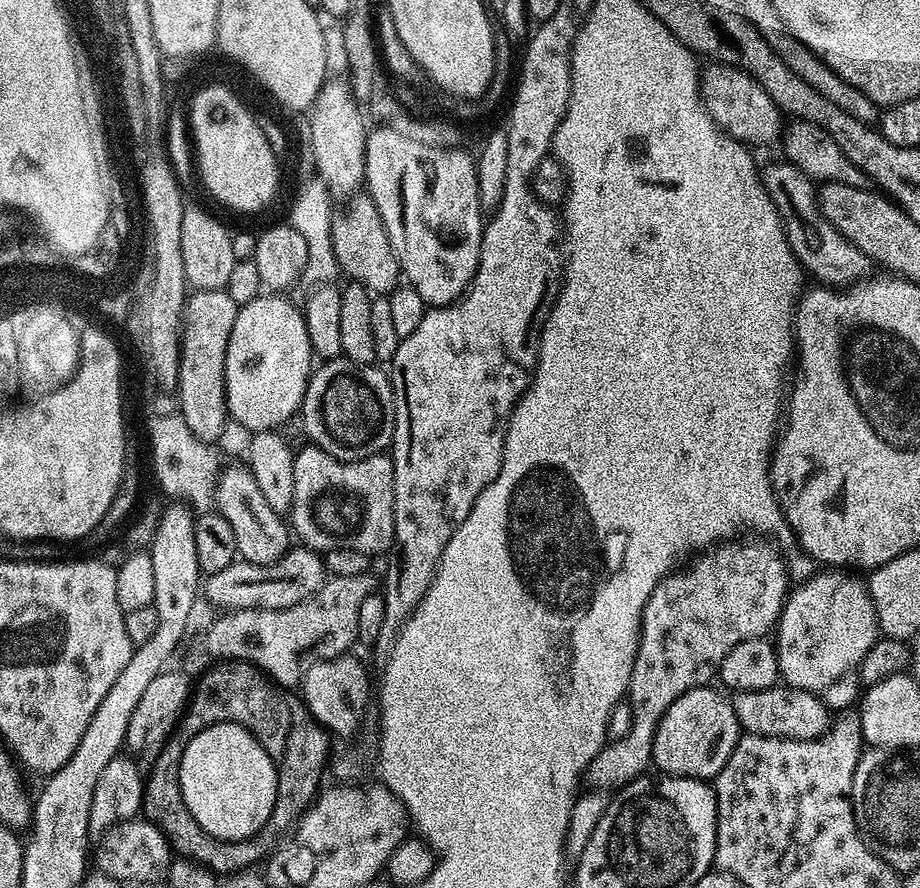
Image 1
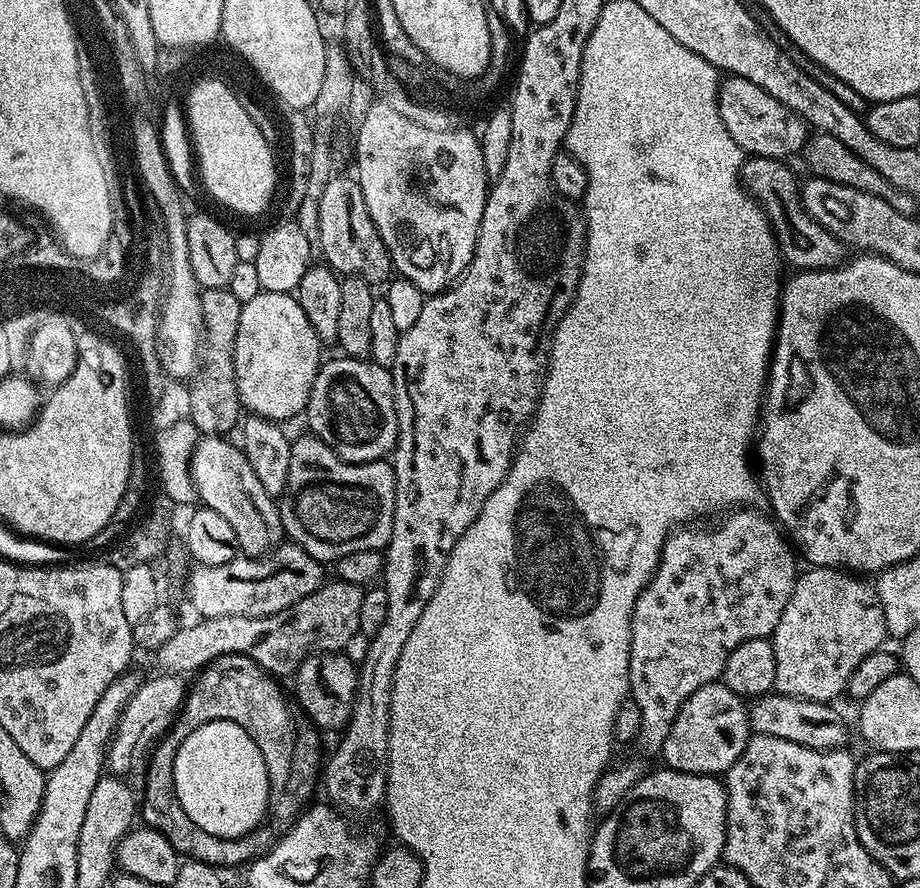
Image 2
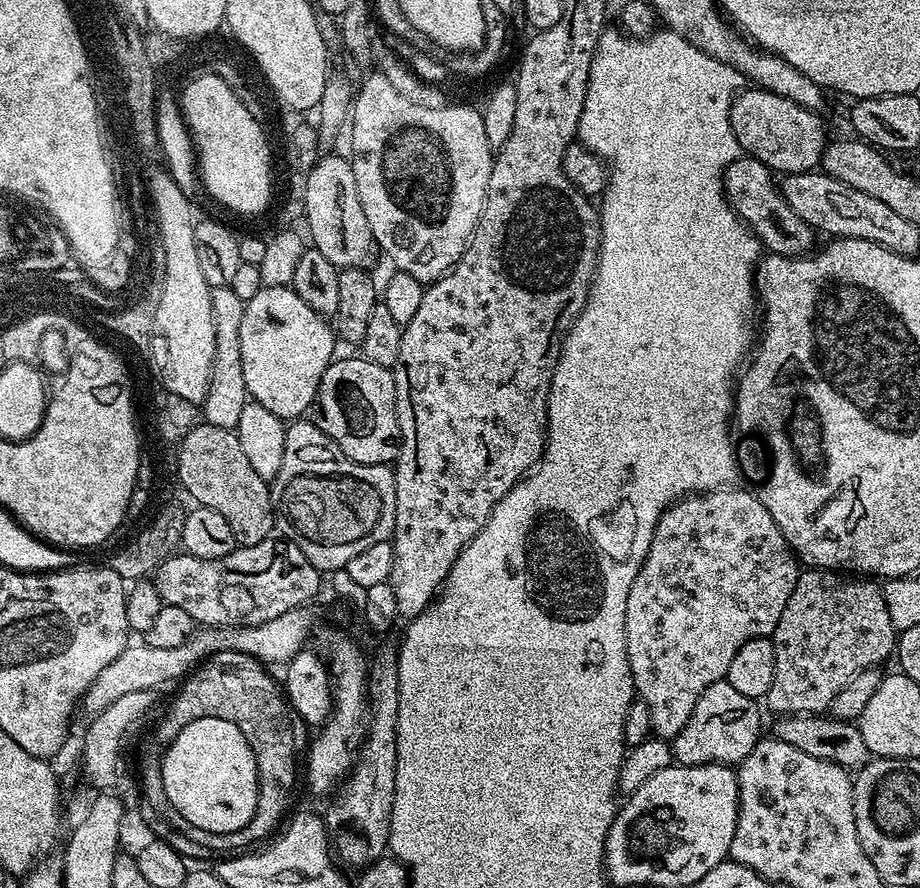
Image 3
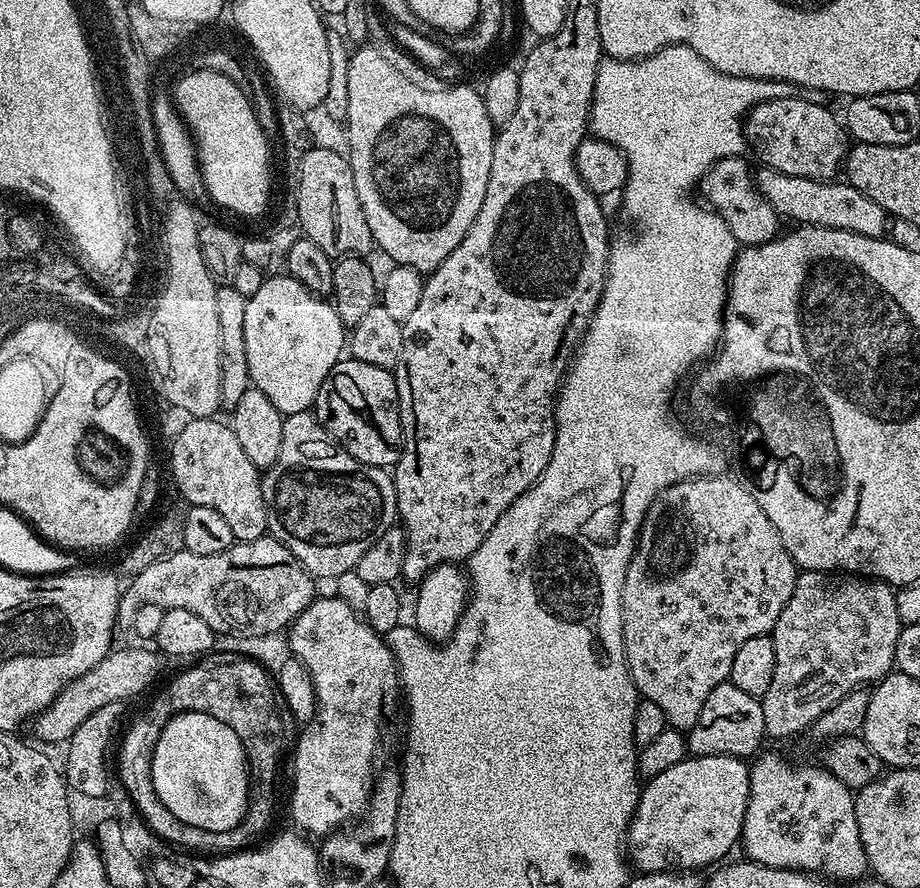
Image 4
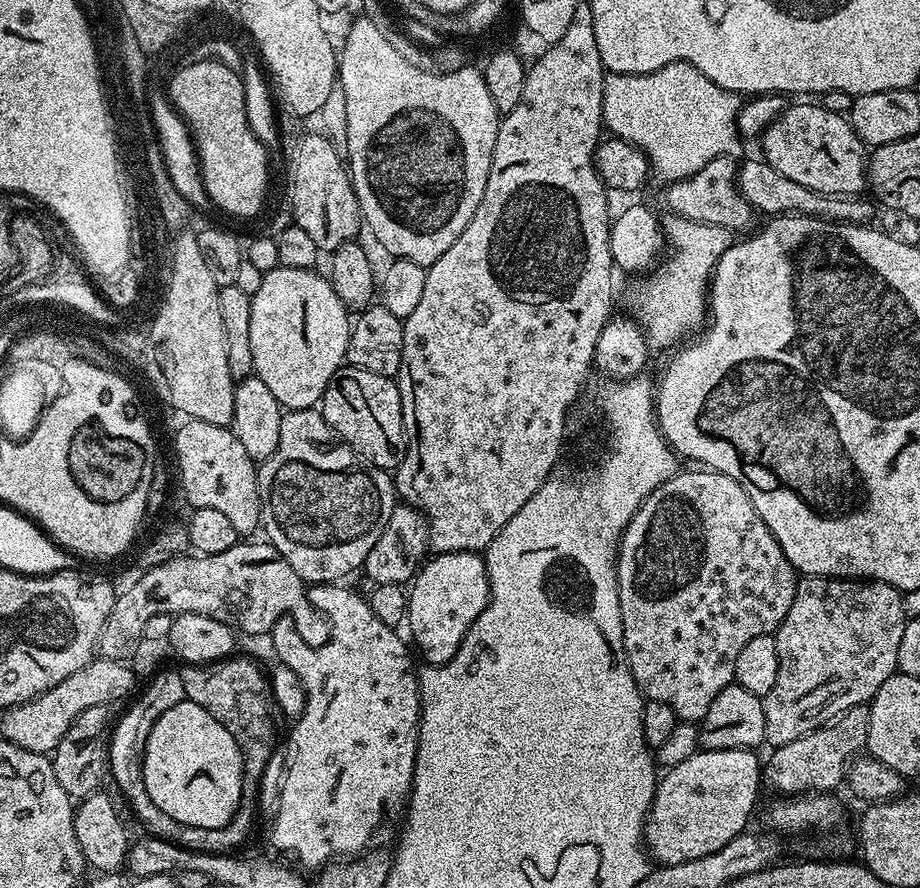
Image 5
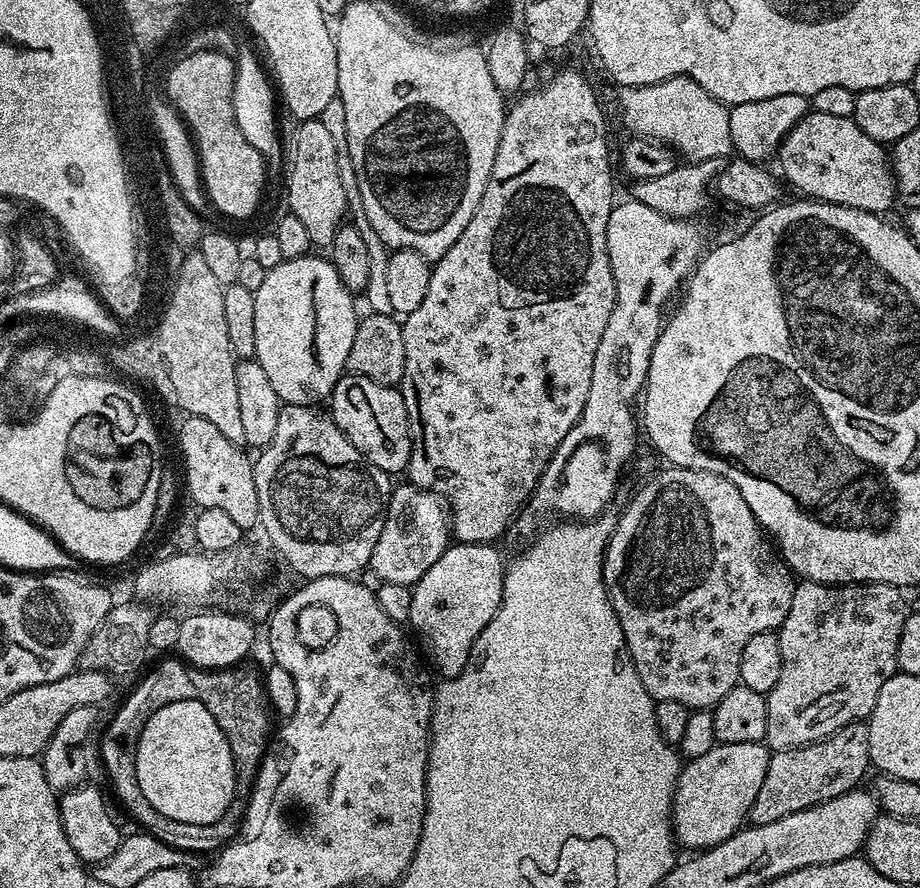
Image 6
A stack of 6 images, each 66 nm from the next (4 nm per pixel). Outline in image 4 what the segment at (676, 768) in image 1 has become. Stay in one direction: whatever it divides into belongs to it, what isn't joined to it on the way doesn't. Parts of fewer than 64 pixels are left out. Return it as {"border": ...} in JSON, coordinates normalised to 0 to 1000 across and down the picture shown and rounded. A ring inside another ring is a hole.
{"border":[[[795,768],[776,773],[772,786],[767,786],[767,795],[763,795],[763,804],[759,804],[759,813],[746,828],[748,846],[753,851],[821,852],[827,846],[826,837],[833,833],[826,788],[811,782],[811,777],[802,777]]]}

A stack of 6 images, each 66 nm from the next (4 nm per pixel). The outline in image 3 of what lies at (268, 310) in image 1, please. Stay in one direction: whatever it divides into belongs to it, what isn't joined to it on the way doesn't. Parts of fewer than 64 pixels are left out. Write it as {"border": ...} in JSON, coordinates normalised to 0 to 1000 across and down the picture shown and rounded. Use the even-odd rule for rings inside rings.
{"border":[[[298,321],[286,323],[276,336],[272,336],[265,343],[263,354],[263,372],[261,373],[261,398],[263,399],[263,426],[267,426],[267,439],[277,454],[289,457],[293,466],[302,466],[304,472],[316,475],[329,470],[330,464],[343,454],[343,440],[348,434],[350,421],[361,409],[367,380],[362,366],[353,357],[348,356],[317,323]]]}

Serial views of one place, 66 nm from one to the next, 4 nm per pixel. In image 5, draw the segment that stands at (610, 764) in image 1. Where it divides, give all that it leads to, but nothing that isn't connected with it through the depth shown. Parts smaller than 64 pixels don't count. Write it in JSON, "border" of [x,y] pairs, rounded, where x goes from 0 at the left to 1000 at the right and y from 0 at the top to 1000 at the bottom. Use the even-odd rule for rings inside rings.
{"border":[[[765,527],[757,530],[759,532],[738,530],[701,561],[698,570],[684,588],[682,597],[678,598],[678,605],[674,608],[674,620],[670,623],[670,663],[676,691],[678,735],[687,762],[703,787],[724,791],[724,795],[728,795],[728,800],[735,802],[736,812],[739,813],[764,811],[767,800],[772,800],[772,791],[776,791],[776,786],[780,786],[780,782],[785,782],[785,777],[799,767],[798,745],[802,745],[802,736],[807,727],[811,727],[811,723],[816,723],[825,716],[840,715],[848,706],[848,702],[854,696],[863,678],[867,652],[865,641],[854,628],[841,601],[837,601],[833,588],[828,588],[824,574],[820,574],[820,565],[815,565],[815,556],[811,556],[810,550],[792,535],[786,535],[784,532]]]}

